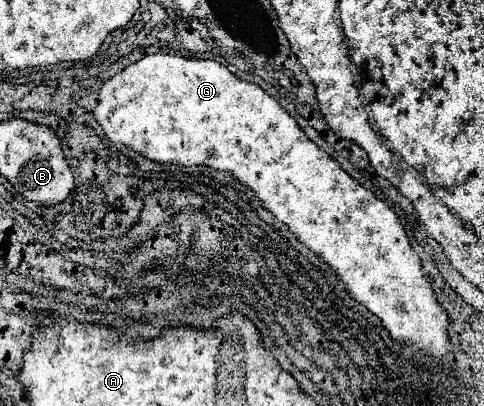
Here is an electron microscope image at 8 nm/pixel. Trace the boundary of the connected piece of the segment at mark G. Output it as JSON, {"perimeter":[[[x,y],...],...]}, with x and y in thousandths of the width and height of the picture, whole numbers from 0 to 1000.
{"perimeter":[[[322,131],[322,135],[298,135],[285,155],[260,165],[252,180],[244,180],[240,190],[223,195],[207,229],[202,229],[202,264],[190,273],[198,298],[211,308],[215,328],[223,333],[223,347],[231,352],[252,352],[260,362],[273,362],[277,372],[293,377],[298,387],[314,392],[314,397],[326,397],[326,401],[368,401],[368,406],[430,406],[438,416],[459,416],[475,431],[483,431],[492,446],[500,446],[504,456],[512,456],[545,500],[545,510],[554,510],[566,534],[574,544],[583,544],[587,554],[599,559],[599,569],[607,579],[616,579],[616,589],[636,603],[649,623],[657,623],[674,648],[682,648],[682,658],[698,672],[698,682],[707,687],[707,697],[715,702],[719,722],[744,741],[748,751],[756,751],[760,766],[769,766],[785,791],[789,800],[806,815],[806,825],[818,835],[818,840],[839,840],[839,845],[851,845],[868,860],[880,860],[884,869],[893,874],[921,874],[921,865],[934,865],[930,845],[926,845],[926,820],[921,820],[921,805],[926,805],[926,776],[905,756],[901,736],[897,736],[897,722],[888,712],[888,697],[880,692],[880,677],[872,672],[872,653],[868,653],[868,638],[864,628],[851,618],[847,599],[843,599],[843,584],[839,584],[839,569],[835,559],[822,549],[822,534],[818,525],[785,490],[773,485],[773,475],[756,461],[748,461],[744,451],[736,451],[702,406],[694,392],[686,392],[682,382],[674,382],[653,352],[645,352],[632,328],[616,313],[616,303],[599,288],[599,278],[566,244],[558,239],[545,219],[537,219],[529,204],[517,204],[517,200],[504,200],[504,195],[492,195],[488,185],[479,185],[459,155],[450,150],[417,150],[417,145],[393,145],[393,140],[376,140],[376,135],[339,135],[339,131]]]}

